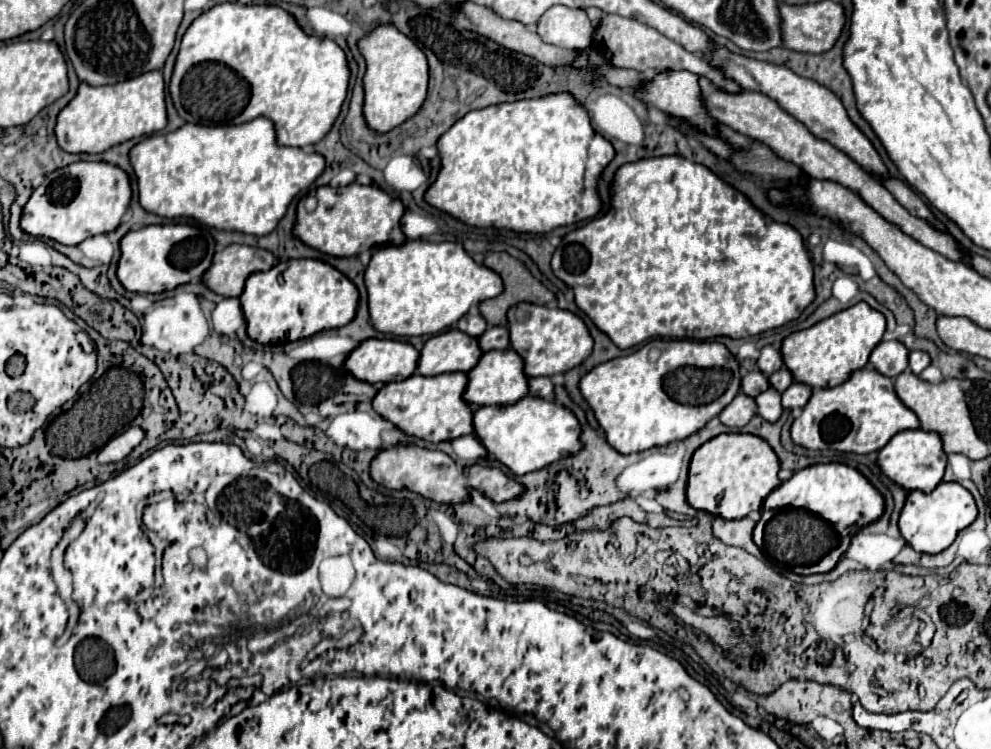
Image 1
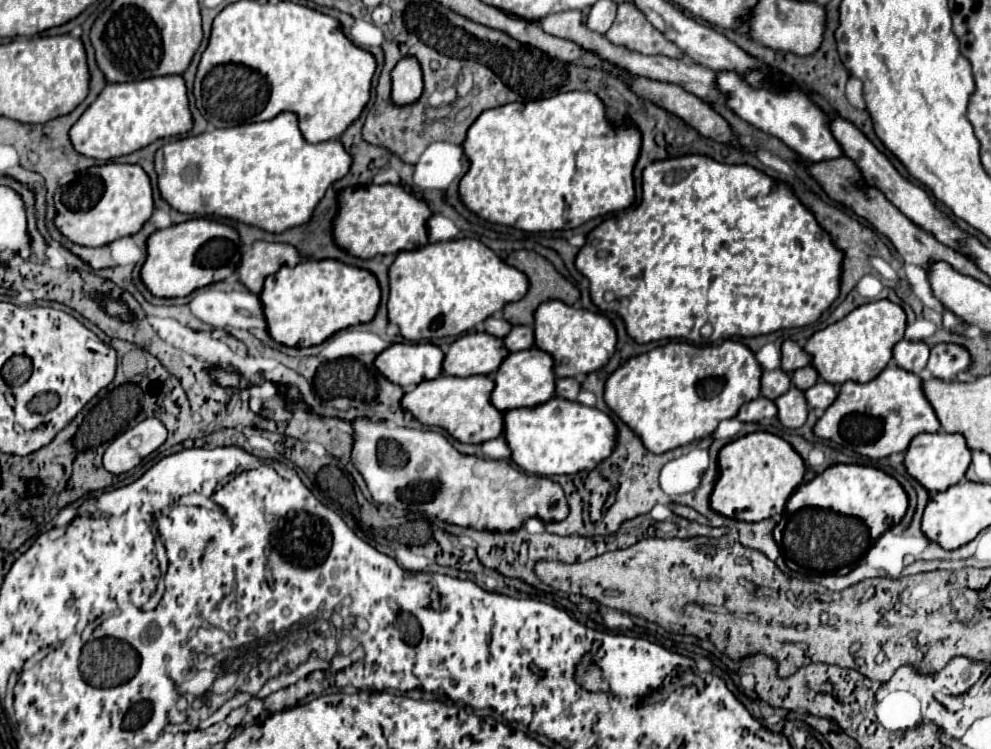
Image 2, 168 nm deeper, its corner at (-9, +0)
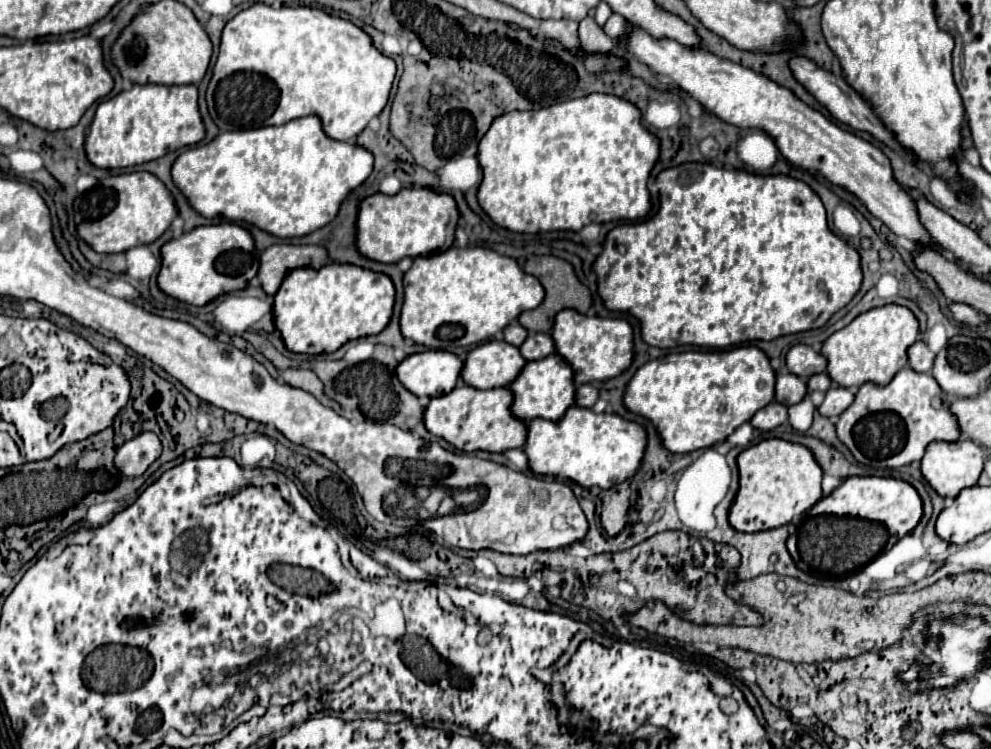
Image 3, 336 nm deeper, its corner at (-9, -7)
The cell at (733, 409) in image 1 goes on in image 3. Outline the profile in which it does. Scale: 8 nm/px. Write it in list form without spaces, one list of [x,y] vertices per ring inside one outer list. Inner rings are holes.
[[[772,401],[770,405],[766,405],[754,413],[754,417],[750,419],[750,425],[760,431],[770,431],[770,429],[782,425],[786,419],[788,419],[788,409],[782,403]]]

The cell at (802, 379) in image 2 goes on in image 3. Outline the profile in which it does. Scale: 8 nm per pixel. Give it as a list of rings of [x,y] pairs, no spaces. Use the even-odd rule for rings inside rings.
[[[818,373],[818,375],[812,375],[808,379],[808,391],[826,391],[830,387],[830,377],[826,373]]]

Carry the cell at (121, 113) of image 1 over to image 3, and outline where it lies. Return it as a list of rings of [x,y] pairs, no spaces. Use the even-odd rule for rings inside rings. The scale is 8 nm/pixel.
[[[134,85],[98,105],[84,151],[94,167],[122,169],[158,159],[180,147],[196,145],[202,139],[204,123],[198,111],[196,85]]]

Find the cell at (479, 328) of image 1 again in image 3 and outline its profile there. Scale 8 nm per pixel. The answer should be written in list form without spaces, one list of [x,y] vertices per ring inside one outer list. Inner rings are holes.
[[[512,321],[504,331],[502,331],[502,335],[504,335],[504,341],[506,343],[510,343],[510,345],[520,345],[524,339],[526,339],[526,329],[524,327],[520,327],[518,325],[518,321]]]

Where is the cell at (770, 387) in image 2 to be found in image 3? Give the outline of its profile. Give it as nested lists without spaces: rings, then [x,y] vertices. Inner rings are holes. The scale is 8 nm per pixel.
[[[792,373],[776,375],[776,395],[774,399],[786,407],[798,403],[806,395],[806,383]]]

